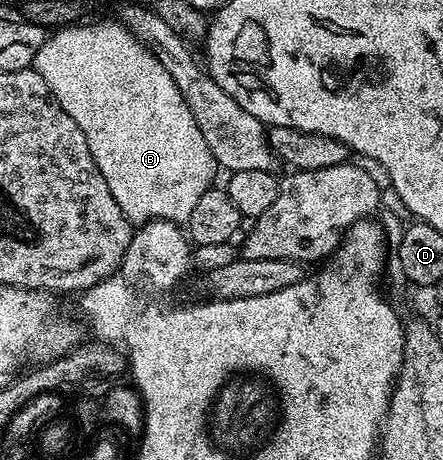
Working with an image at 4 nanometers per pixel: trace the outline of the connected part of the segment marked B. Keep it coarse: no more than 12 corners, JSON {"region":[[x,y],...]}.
{"region":[[115,19],[61,26],[36,73],[136,226],[190,218],[214,154]]}

